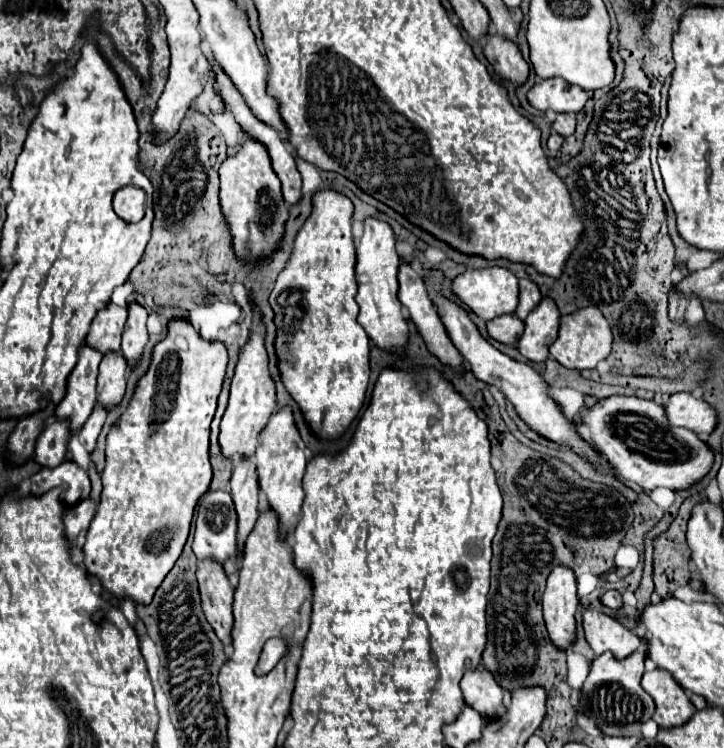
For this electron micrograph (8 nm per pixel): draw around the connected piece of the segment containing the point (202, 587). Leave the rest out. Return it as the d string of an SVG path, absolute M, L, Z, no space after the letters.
M199 561L197 563L197 579L199 579L199 591L201 591L205 617L211 623L211 627L215 629L217 637L223 641L223 645L227 649L231 649L235 587L231 585L223 567L217 567L215 563Z

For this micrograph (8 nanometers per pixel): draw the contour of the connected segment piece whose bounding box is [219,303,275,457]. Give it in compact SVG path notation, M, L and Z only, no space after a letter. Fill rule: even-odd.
M249 303L251 309L251 335L245 341L245 345L239 351L239 361L235 367L235 375L231 379L231 393L229 393L229 405L221 419L221 433L219 433L219 445L227 457L233 457L235 453L243 457L251 457L257 449L257 439L261 429L267 425L269 417L275 411L275 381L269 373L269 357L265 349L265 323L261 309L253 303Z

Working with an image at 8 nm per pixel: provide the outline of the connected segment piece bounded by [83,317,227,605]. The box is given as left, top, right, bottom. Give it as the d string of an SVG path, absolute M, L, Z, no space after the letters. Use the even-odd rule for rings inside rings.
M175 317L169 321L167 325L167 335L153 347L151 353L151 363L147 373L137 381L135 391L129 399L129 405L125 407L123 415L111 425L109 435L107 435L107 449L105 449L105 469L101 473L103 479L103 493L101 493L101 501L97 507L97 513L89 525L87 531L87 541L83 545L83 553L85 553L85 567L91 575L97 575L103 583L103 587L115 597L115 599L123 599L123 597L131 597L135 603L151 603L153 593L157 591L157 587L161 585L161 581L165 579L165 575L171 571L171 567L175 565L175 561L179 559L183 545L187 541L189 535L189 527L191 527L191 519L193 519L193 511L195 505L199 501L199 497L209 489L211 485L211 477L213 477L213 469L211 469L211 461L209 461L209 427L217 409L217 397L225 379L225 367L227 367L227 349L221 341L205 341L197 329L191 325L189 319L185 317Z

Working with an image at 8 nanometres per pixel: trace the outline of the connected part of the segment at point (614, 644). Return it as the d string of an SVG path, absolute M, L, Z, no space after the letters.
M593 609L585 611L583 629L585 629L585 639L595 651L595 655L611 651L617 659L625 659L641 643L641 639L629 629L625 629L617 619Z

